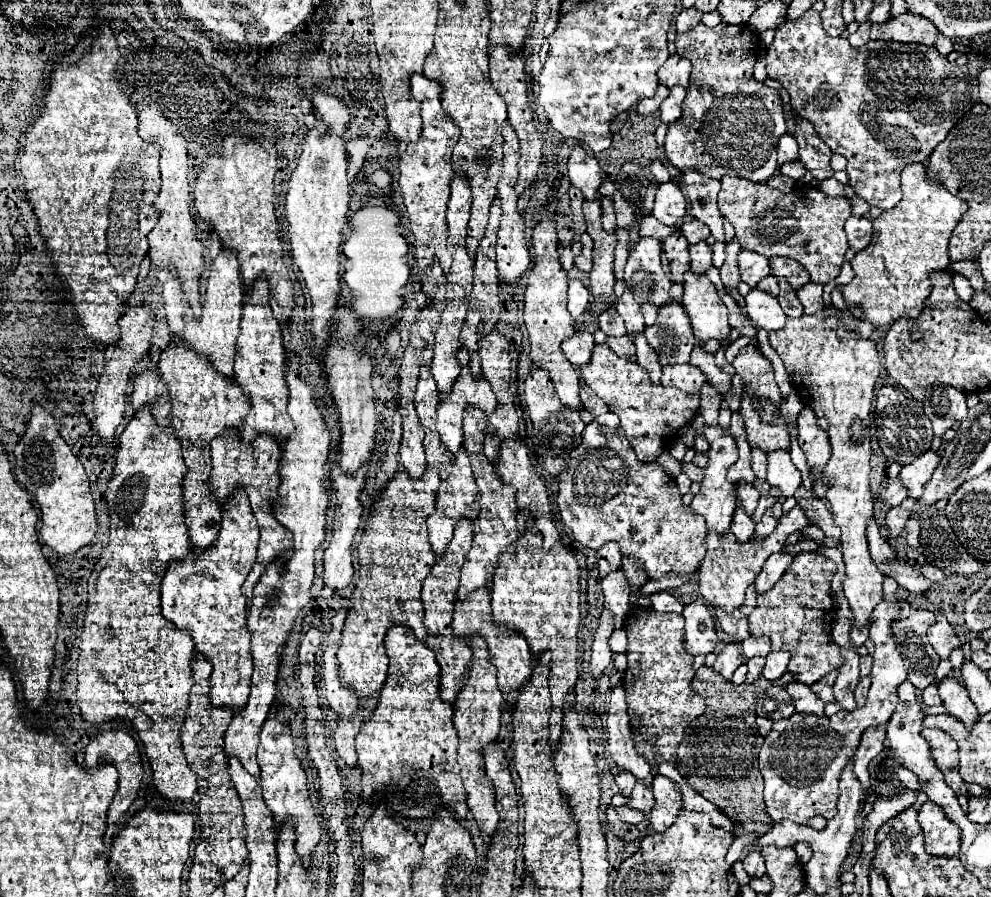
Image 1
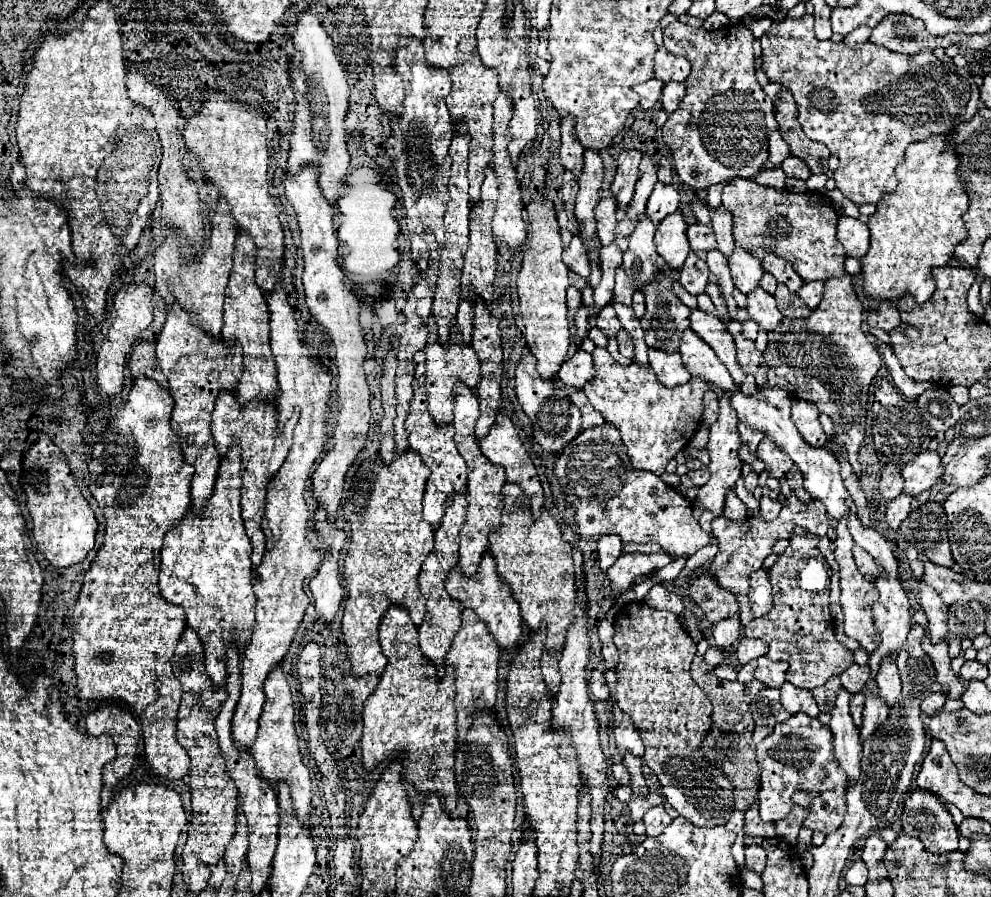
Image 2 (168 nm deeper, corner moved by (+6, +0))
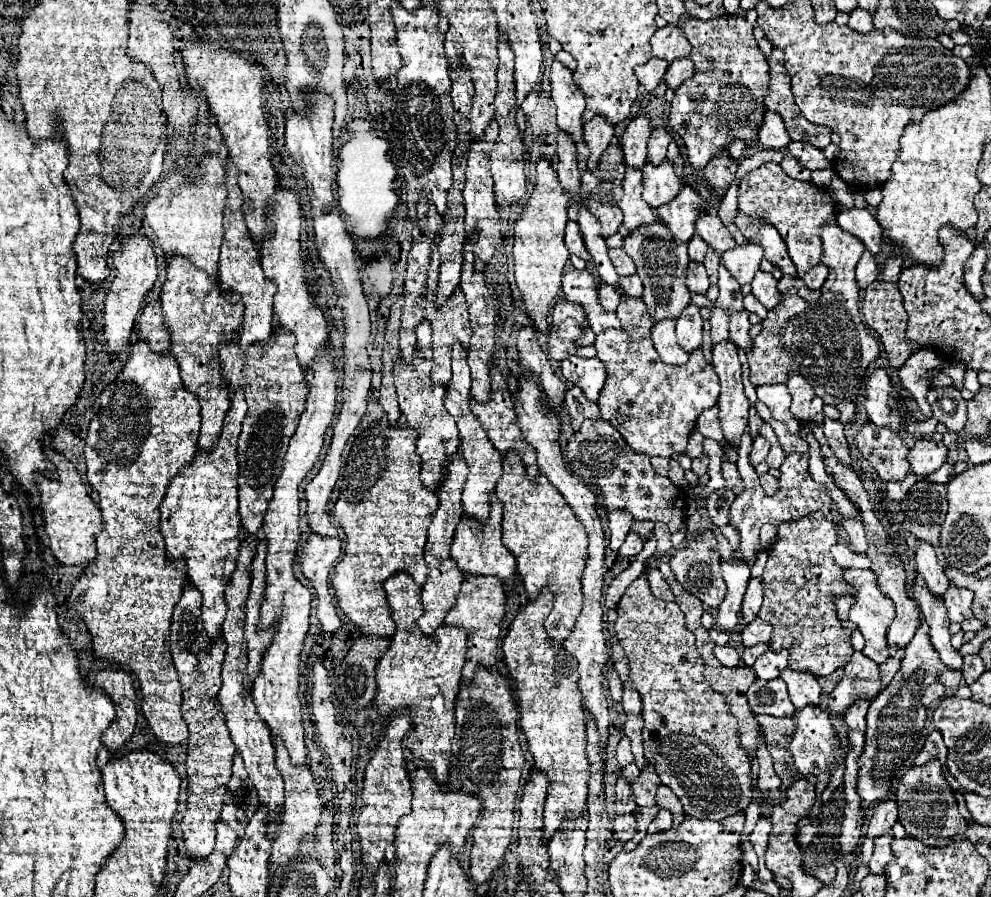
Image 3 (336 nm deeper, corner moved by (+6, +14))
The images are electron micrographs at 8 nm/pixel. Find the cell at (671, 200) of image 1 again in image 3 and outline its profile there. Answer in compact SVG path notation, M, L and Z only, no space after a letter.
M665 159L661 165L647 163L643 167L643 199L651 207L669 203L681 191L683 181L675 175L673 165Z

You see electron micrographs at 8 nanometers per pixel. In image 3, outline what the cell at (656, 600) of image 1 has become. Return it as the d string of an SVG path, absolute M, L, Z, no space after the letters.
M647 567L645 569L645 577L649 581L649 587L651 587L651 593L661 599L661 601L673 601L673 593L671 593L671 587L667 585L667 581L661 577L659 569L657 567Z

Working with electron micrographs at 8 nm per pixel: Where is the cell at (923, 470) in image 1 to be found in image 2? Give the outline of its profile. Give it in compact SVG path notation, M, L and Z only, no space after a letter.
M923 451L919 453L913 461L909 461L903 471L905 479L905 489L903 493L907 495L919 495L927 489L931 489L939 477L941 477L941 457L937 451Z

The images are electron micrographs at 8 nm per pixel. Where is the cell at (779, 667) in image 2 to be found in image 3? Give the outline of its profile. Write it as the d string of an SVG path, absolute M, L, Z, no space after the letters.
M767 651L755 661L753 671L759 679L765 679L765 681L777 679L779 673L787 667L787 657L789 657L789 651L777 651L777 653Z

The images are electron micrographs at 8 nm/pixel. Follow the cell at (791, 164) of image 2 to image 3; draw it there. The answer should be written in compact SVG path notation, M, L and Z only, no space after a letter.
M791 141L791 143L787 145L787 149L789 149L789 153L791 153L803 167L807 167L807 169L811 169L811 171L815 171L815 169L829 169L829 167L831 167L831 161L825 159L823 151L817 149L817 147L813 147L813 145L809 145L809 143Z

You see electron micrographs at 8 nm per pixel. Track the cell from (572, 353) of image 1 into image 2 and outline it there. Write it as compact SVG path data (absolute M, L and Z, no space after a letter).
M579 349L575 351L559 369L557 377L571 385L571 387L577 387L581 389L583 383L587 383L591 377L593 377L593 359L591 359L591 353Z

